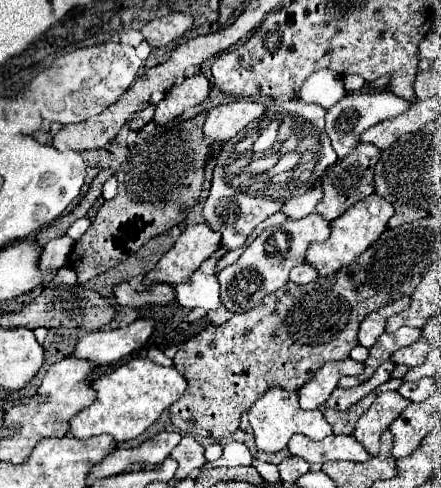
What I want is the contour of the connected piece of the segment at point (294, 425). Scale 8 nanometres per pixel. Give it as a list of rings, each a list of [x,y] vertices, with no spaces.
[[[270,388],[256,404],[248,410],[248,420],[256,436],[256,448],[264,452],[278,452],[286,448],[292,434],[300,432],[312,440],[322,440],[332,434],[330,424],[324,420],[320,410],[302,410],[298,406],[298,394],[288,392],[284,388]]]

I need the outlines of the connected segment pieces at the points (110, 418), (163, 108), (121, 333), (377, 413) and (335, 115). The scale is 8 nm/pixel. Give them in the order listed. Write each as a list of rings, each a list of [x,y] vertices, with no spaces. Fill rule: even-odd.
[[[134,358],[114,372],[98,378],[92,388],[96,390],[96,400],[78,412],[70,422],[70,432],[74,438],[92,438],[100,434],[112,436],[116,442],[124,442],[140,436],[154,420],[182,398],[186,390],[186,378],[176,372],[176,368],[166,368],[154,364],[148,358]]]
[[[194,74],[184,78],[180,84],[174,84],[168,94],[156,104],[156,114],[154,122],[156,124],[166,124],[180,116],[186,108],[196,106],[208,98],[210,86],[204,74]]]
[[[138,318],[124,328],[100,330],[84,336],[76,350],[72,352],[76,358],[86,358],[94,364],[112,364],[134,350],[140,350],[142,344],[152,336],[154,320]]]
[[[382,392],[372,402],[354,426],[354,438],[366,448],[370,456],[376,456],[380,450],[380,434],[406,410],[410,400],[398,392]]]
[[[358,92],[358,94],[346,94],[340,102],[336,102],[328,112],[326,112],[326,134],[332,140],[332,148],[336,150],[338,158],[348,156],[356,146],[358,146],[358,138],[364,130],[368,130],[370,126],[386,120],[386,118],[394,118],[398,114],[402,114],[404,110],[410,108],[410,100],[404,100],[392,92]]]

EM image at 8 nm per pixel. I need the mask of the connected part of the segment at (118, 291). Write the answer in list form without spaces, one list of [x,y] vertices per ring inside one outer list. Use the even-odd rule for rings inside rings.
[[[120,282],[118,286],[114,286],[114,298],[118,304],[122,306],[134,306],[134,308],[142,308],[142,306],[150,306],[150,304],[170,304],[174,300],[174,286],[164,284],[164,294],[150,294],[150,292],[136,292],[128,282]]]

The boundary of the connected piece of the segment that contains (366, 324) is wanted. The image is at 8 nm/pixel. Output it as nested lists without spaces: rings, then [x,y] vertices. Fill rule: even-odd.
[[[380,310],[376,312],[370,312],[362,324],[360,324],[360,332],[358,332],[358,344],[360,346],[366,346],[366,348],[372,348],[376,338],[380,336],[380,332],[384,332],[386,328],[386,316],[382,316]]]

